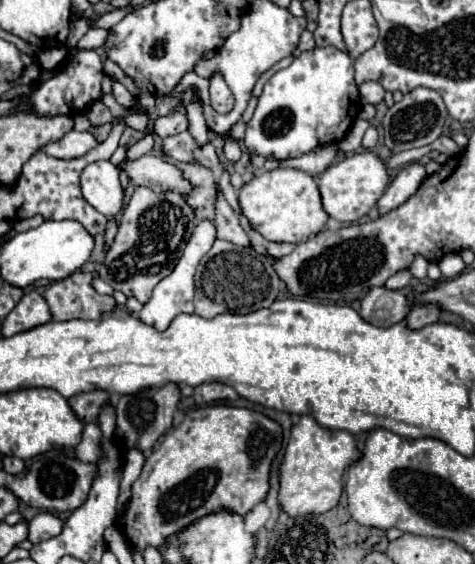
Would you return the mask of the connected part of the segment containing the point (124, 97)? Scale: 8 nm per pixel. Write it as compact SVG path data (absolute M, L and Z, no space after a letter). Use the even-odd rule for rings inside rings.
M114 82L114 84L112 84L112 90L114 90L114 98L116 98L118 104L122 104L122 106L126 106L126 108L130 108L130 106L136 104L136 98L134 98L120 82Z

